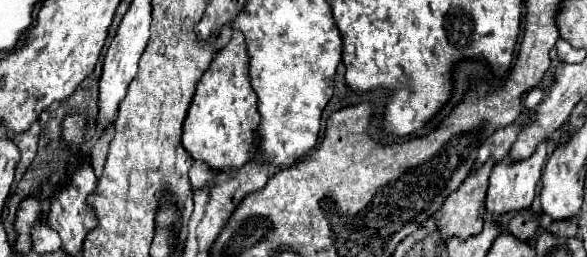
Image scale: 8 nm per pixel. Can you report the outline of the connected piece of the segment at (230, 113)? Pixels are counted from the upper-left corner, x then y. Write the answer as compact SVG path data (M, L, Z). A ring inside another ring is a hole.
M233 30L231 42L215 54L213 62L197 82L195 96L183 122L183 146L195 160L203 160L211 168L241 168L249 162L257 122L261 122L261 114L257 110L257 94L253 94L253 88L249 86L249 54L245 50L245 38L241 32Z

